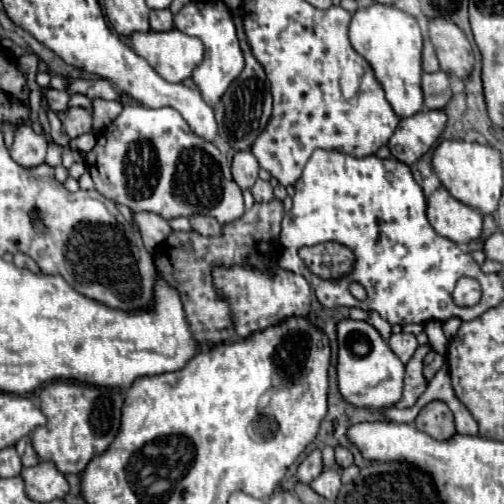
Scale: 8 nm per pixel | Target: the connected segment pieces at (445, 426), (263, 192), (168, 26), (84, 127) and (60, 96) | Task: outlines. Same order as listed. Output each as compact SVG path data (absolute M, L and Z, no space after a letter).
M431 401L427 403L417 419L415 419L415 427L435 439L449 439L455 433L455 423L453 423L453 413L447 407L447 403L443 401Z
M257 179L255 185L249 191L251 191L251 195L255 197L257 203L263 203L263 201L271 201L273 199L273 187L269 185L269 181Z
M151 9L149 25L151 25L153 31L171 31L171 29L175 29L173 15L171 15L169 9Z
M69 107L65 111L63 125L65 125L65 133L71 139L75 139L75 137L79 137L83 133L89 133L91 131L91 125L93 125L91 111L89 109L83 109L83 107Z
M47 87L45 99L47 99L47 105L49 105L49 109L53 109L55 113L59 113L59 111L65 111L65 109L67 109L69 93L67 93L67 91L57 91L57 89L51 89L51 87Z

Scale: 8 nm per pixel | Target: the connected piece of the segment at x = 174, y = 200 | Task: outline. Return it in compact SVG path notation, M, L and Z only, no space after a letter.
M125 105L117 119L113 119L113 123L97 135L95 147L85 153L85 163L93 177L95 189L115 205L125 205L135 213L157 213L163 219L207 215L215 217L223 225L239 219L245 213L243 193L231 177L231 163L227 157L221 155L213 143L195 137L195 133L189 131L185 119L173 107L149 109L143 105Z

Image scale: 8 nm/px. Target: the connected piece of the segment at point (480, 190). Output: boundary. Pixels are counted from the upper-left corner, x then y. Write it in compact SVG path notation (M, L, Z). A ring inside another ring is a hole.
M443 139L437 147L435 147L435 163L431 161L431 165L435 167L435 175L439 177L439 181L443 183L443 187L453 195L453 197L459 197L459 201L467 201L467 205L471 205L473 209L479 209L479 213L483 215L489 215L489 213L495 213L497 209L497 203L499 203L499 197L501 197L501 191L503 191L503 167L501 167L501 153L491 147L489 143L481 145L481 143L467 143L467 141L461 141L461 139Z

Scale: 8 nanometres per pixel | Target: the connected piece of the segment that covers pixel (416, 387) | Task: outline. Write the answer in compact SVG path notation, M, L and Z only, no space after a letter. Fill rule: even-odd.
M423 345L415 351L411 361L405 365L405 381L403 381L403 395L395 407L413 407L417 397L427 389L427 381L423 377L423 357L427 355L429 345Z

